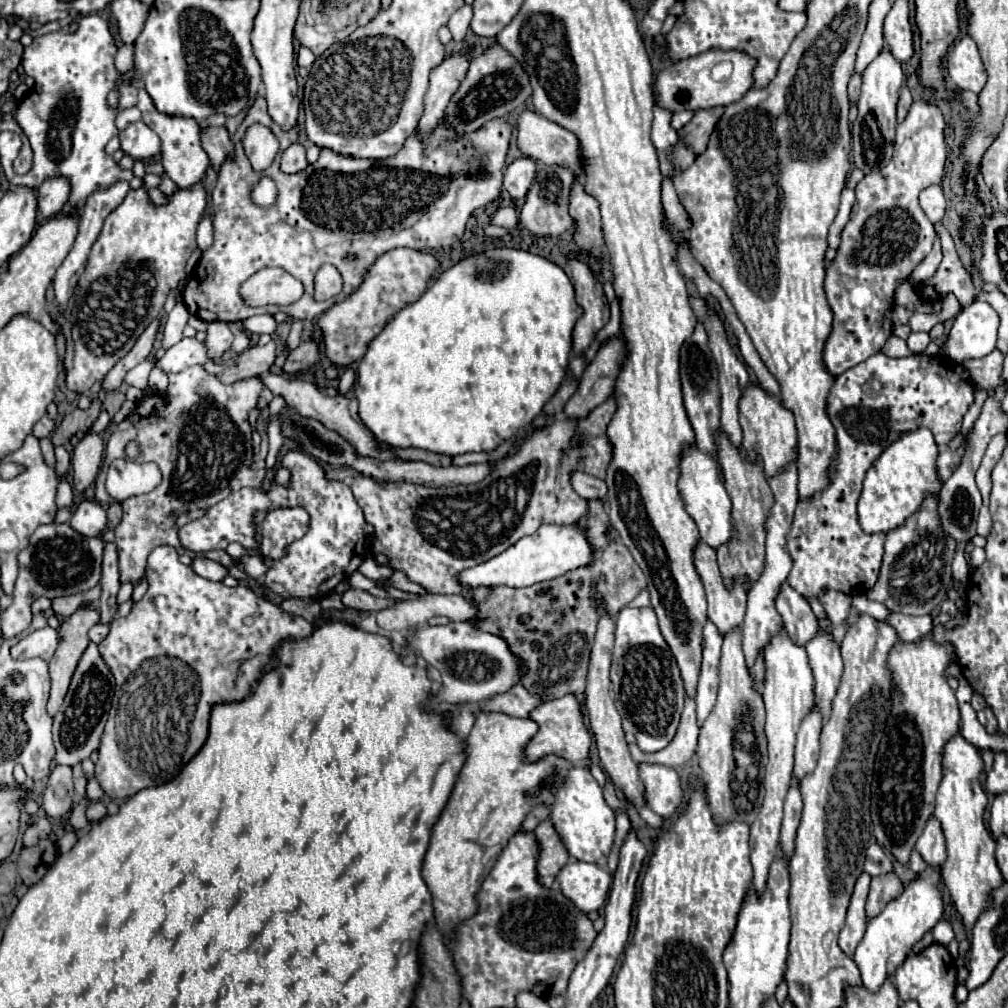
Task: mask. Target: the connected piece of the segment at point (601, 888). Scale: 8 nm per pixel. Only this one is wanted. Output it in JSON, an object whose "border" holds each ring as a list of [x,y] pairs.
{"border":[[[569,861],[559,871],[559,887],[583,913],[599,911],[611,887],[611,875],[595,863]]]}

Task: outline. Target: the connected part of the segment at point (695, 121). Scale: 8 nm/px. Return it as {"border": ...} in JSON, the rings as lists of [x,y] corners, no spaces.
{"border":[[[711,107],[707,111],[699,111],[695,113],[695,117],[679,131],[681,137],[687,137],[693,153],[703,153],[707,143],[709,143],[709,137],[717,125],[717,121],[721,119],[725,107]]]}

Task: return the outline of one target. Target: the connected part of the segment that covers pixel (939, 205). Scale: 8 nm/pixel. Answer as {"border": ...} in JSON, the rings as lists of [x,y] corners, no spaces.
{"border":[[[929,185],[927,189],[921,191],[919,195],[921,201],[921,209],[925,211],[925,215],[929,217],[931,223],[939,223],[945,215],[945,197],[939,185]]]}

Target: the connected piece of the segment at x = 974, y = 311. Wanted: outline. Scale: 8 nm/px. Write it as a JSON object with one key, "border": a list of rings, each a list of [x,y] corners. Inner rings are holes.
{"border":[[[975,301],[955,317],[943,353],[957,363],[981,359],[995,351],[997,327],[999,317],[993,307],[985,301]]]}

